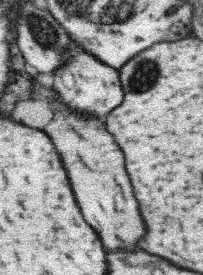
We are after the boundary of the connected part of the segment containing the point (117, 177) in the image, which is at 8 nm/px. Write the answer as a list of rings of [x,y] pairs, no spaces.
[[[35,73],[34,75],[35,81],[32,83],[30,97],[33,97],[35,100],[46,97],[49,106],[51,106],[53,119],[51,119],[49,125],[44,127],[44,132],[55,143],[55,149],[59,152],[63,163],[65,163],[67,176],[69,181],[71,181],[75,199],[77,199],[77,203],[81,207],[81,213],[85,215],[85,221],[95,231],[99,231],[99,237],[101,237],[101,241],[103,241],[103,245],[107,249],[131,249],[131,247],[135,247],[139,237],[143,237],[143,233],[145,233],[145,225],[143,225],[143,219],[141,219],[141,213],[139,213],[139,205],[135,201],[129,177],[125,173],[123,153],[121,153],[119,145],[115,145],[115,137],[111,137],[111,133],[107,129],[103,129],[99,119],[85,117],[85,115],[79,115],[79,113],[75,113],[75,110],[69,109],[65,102],[60,100],[58,93],[52,87],[46,87],[41,84],[36,80]]]

